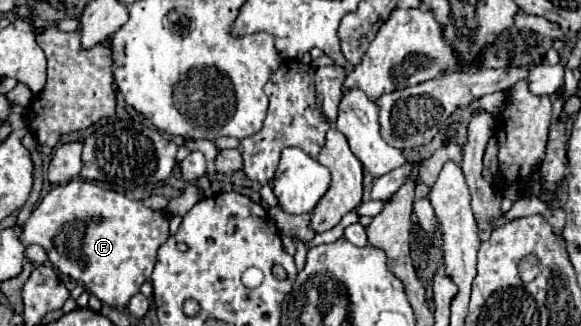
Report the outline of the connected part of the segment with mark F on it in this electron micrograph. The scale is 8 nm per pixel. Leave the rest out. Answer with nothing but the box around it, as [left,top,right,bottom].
[17,179,169,309]

